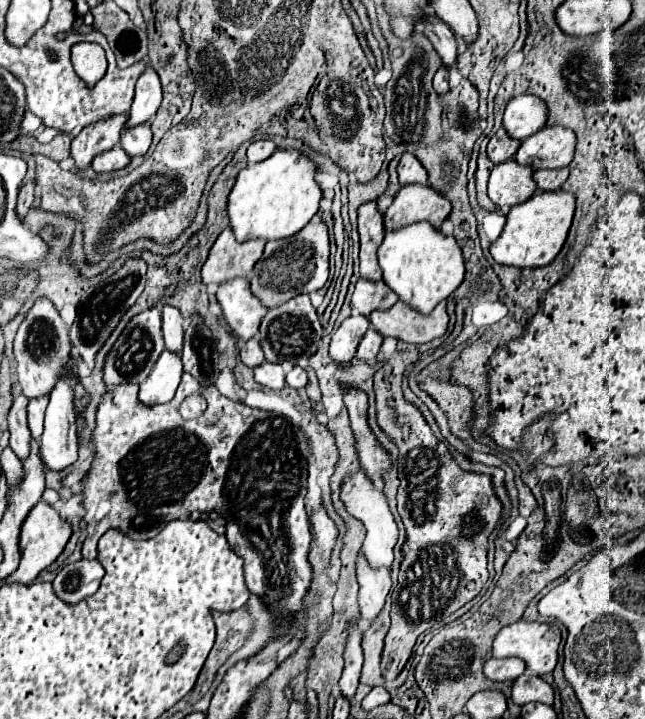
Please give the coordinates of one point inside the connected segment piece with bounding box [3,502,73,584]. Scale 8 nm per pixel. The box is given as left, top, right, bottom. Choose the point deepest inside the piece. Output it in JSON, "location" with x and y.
{"location":[44,535]}

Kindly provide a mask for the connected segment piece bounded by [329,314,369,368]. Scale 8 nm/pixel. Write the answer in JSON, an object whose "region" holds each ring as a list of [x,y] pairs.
{"region":[[[353,314],[347,320],[343,320],[343,324],[339,326],[339,330],[333,334],[329,356],[337,364],[341,364],[343,368],[347,368],[349,360],[355,356],[357,344],[363,338],[363,334],[367,332],[367,328],[369,328],[369,318],[367,316]]]}

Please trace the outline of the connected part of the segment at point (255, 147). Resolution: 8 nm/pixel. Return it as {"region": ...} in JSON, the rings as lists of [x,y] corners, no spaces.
{"region":[[[257,140],[247,148],[249,164],[257,164],[261,160],[267,160],[275,152],[275,144],[271,140]]]}

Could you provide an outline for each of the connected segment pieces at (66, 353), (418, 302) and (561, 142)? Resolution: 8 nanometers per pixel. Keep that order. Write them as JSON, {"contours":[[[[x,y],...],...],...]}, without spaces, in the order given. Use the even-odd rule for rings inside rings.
{"contours":[[[[47,298],[37,300],[33,310],[19,326],[13,350],[17,360],[17,378],[19,378],[21,392],[29,400],[49,396],[57,380],[63,376],[63,370],[67,368],[67,358],[71,356],[71,342],[69,342],[67,326],[63,324],[59,312]]],[[[415,222],[411,226],[389,230],[377,254],[387,286],[423,314],[429,314],[441,300],[445,300],[465,276],[465,260],[457,240],[453,236],[443,236],[429,222]]],[[[545,126],[533,136],[525,138],[515,154],[519,164],[537,168],[563,168],[569,166],[575,154],[575,134],[563,126]]]]}

